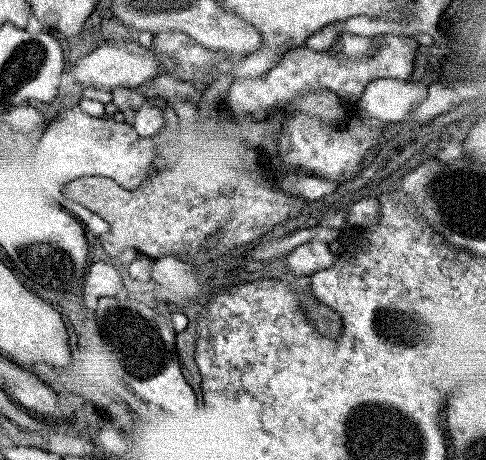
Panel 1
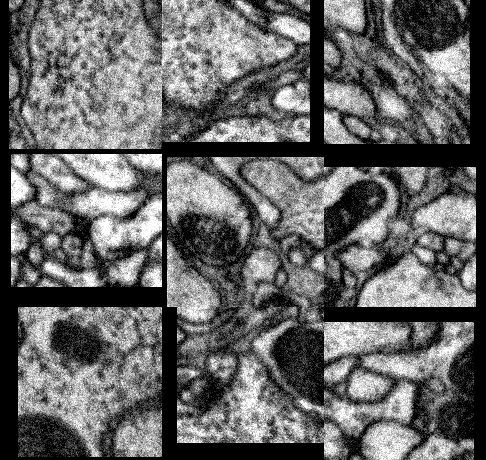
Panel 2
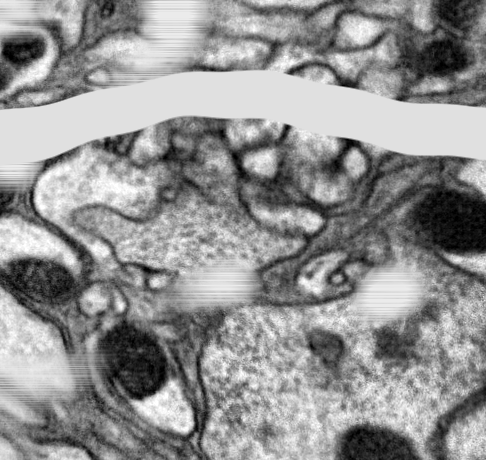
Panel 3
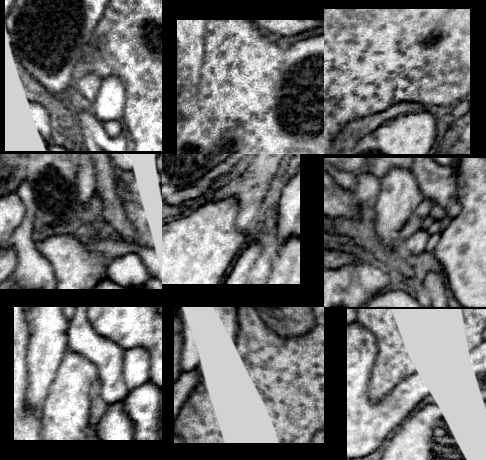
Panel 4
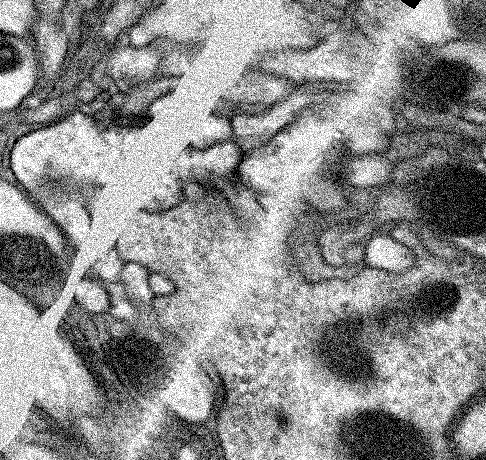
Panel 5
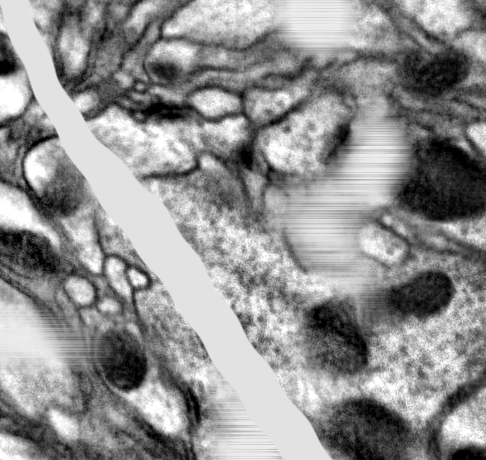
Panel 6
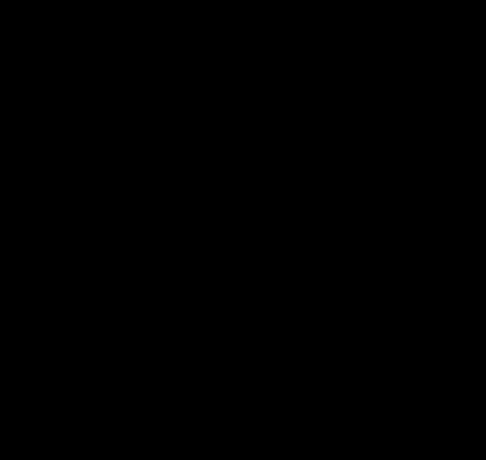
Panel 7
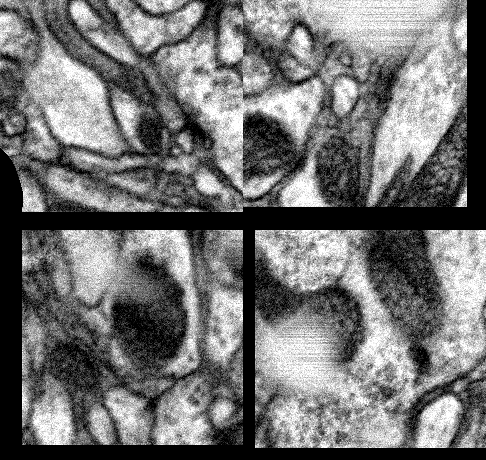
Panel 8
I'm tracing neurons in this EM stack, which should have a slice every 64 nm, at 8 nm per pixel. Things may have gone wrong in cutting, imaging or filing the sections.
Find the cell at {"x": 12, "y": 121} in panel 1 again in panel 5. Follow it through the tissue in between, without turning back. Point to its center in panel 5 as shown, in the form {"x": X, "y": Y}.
{"x": 48, "y": 111}

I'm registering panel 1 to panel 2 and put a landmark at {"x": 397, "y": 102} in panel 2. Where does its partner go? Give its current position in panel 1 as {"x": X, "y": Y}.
{"x": 115, "y": 437}

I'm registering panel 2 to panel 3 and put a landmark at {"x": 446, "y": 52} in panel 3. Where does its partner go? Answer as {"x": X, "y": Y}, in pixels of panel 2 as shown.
{"x": 453, "y": 416}

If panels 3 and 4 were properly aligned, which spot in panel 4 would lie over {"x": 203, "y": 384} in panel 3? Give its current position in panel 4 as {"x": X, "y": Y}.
{"x": 382, "y": 109}

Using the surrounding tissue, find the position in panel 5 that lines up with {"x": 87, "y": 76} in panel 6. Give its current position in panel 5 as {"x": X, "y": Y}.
{"x": 59, "y": 85}

